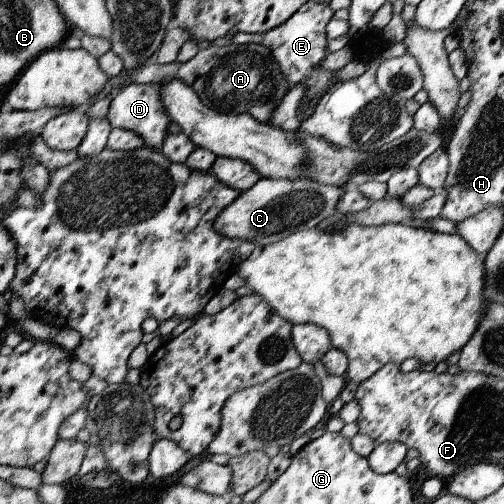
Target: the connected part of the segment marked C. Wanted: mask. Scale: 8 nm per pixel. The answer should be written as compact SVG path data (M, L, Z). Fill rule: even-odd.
M262 177L248 191L228 206L215 221L216 233L227 238L253 241L258 248L283 240L290 232L304 228L315 228L326 218L335 216L346 188L335 185L322 185L309 179L272 179Z

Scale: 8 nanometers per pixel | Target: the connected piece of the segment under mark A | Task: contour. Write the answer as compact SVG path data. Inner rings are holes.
M232 43L229 46L222 46L222 48L212 45L202 48L188 62L184 64L172 63L168 70L154 68L148 62L141 69L134 70L129 82L110 92L107 97L112 101L114 96L118 94L118 90L130 83L162 84L167 74L188 84L198 94L204 105L216 109L217 112L248 113L256 121L262 123L269 122L271 113L290 89L281 76L281 69L277 66L276 60L266 46L253 43L244 45Z

